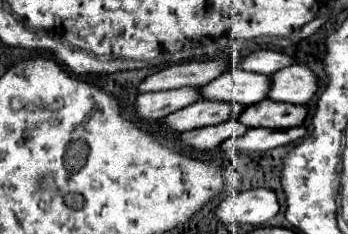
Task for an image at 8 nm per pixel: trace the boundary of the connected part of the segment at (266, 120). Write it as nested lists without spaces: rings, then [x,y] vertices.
[[[264,99],[256,105],[250,105],[236,117],[248,127],[268,127],[268,129],[290,129],[304,123],[308,115],[306,105],[292,105],[292,103],[280,103],[272,99]]]

